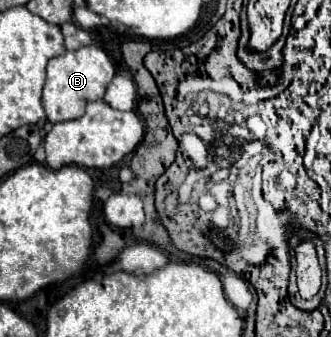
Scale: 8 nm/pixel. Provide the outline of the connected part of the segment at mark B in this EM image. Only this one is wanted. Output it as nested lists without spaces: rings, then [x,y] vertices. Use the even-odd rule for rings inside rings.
[[[92,42],[77,51],[53,57],[47,65],[47,81],[43,87],[43,109],[50,123],[71,121],[81,117],[85,105],[103,99],[103,93],[116,74],[116,66],[107,52]]]

